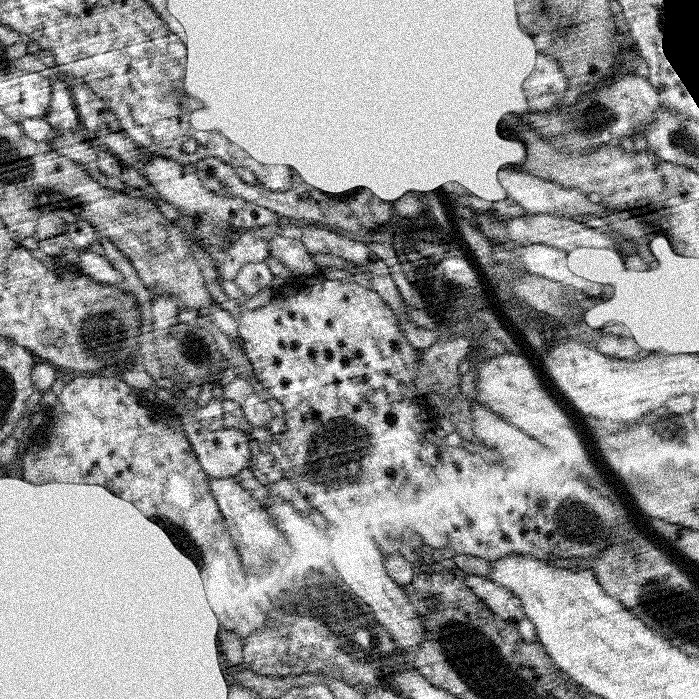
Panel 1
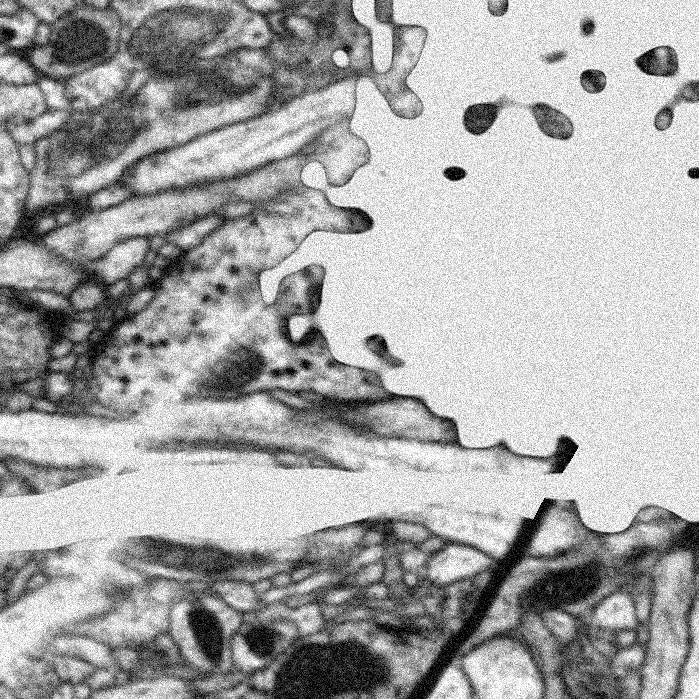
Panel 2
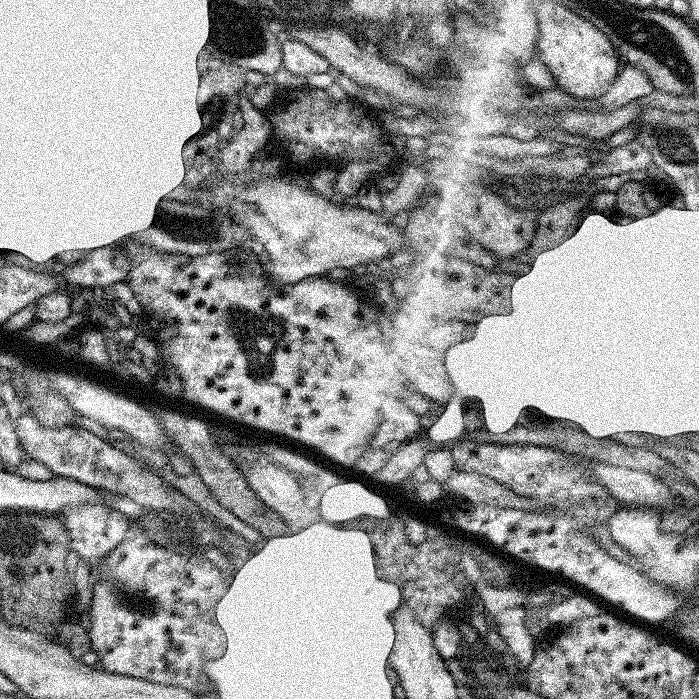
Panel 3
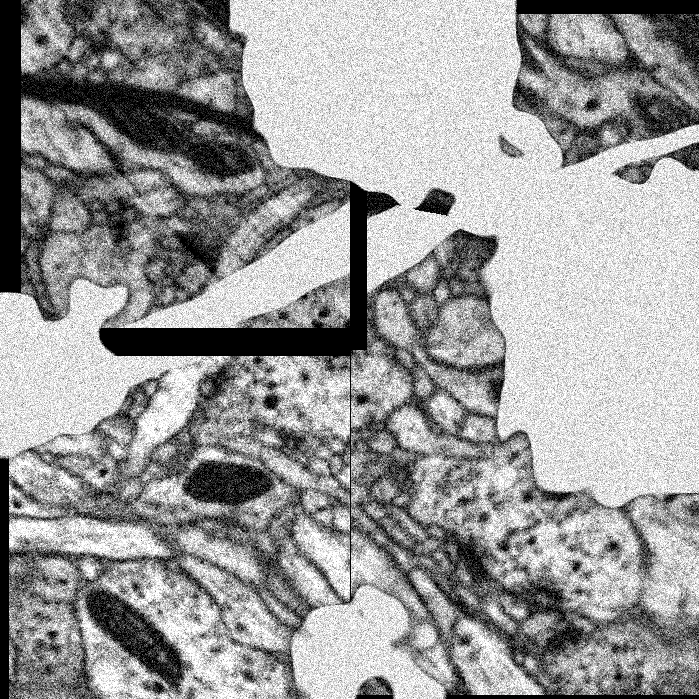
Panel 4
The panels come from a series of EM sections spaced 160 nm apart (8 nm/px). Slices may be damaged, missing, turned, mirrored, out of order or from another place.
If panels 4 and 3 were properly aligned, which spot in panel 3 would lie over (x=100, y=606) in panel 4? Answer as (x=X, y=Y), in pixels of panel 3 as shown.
(x=95, y=570)

